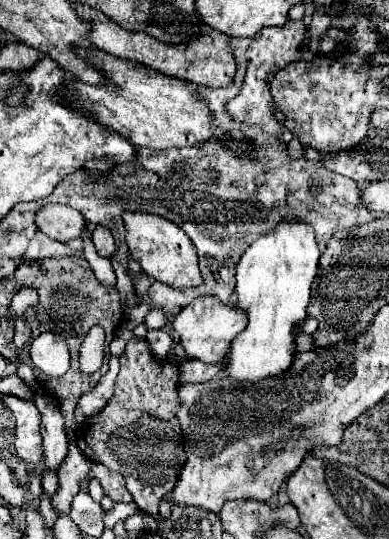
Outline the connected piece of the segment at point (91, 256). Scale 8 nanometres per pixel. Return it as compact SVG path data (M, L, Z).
M88 225L84 231L82 231L82 239L84 239L84 255L86 255L86 261L90 263L96 279L100 283L106 283L106 287L116 287L116 273L114 273L114 267L112 267L112 261L106 259L106 257L100 257L92 245L92 241L88 239L88 229L92 225Z

